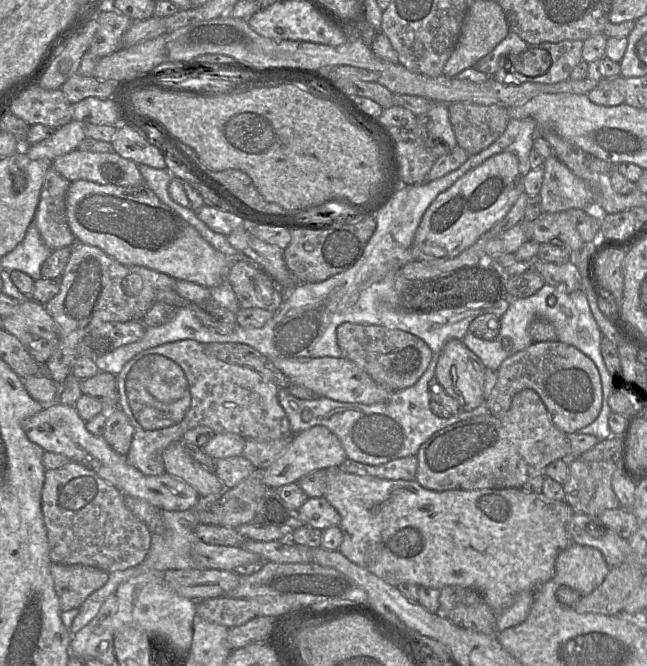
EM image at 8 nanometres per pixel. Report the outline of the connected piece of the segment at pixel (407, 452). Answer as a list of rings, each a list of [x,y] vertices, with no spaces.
[[[432,354],[432,360],[419,380],[405,389],[393,391],[383,402],[366,405],[339,402],[325,397],[312,400],[299,399],[286,388],[279,388],[278,400],[289,419],[292,434],[321,425],[331,430],[351,460],[367,465],[382,465],[389,461],[417,455],[420,446],[437,431],[459,421],[489,413],[486,401],[471,411],[462,411],[450,418],[441,418],[430,409],[429,381],[435,376],[440,354]]]

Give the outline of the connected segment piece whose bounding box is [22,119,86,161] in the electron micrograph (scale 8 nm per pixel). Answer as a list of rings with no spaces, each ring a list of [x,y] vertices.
[[[77,120],[57,128],[49,138],[29,146],[22,146],[22,150],[32,160],[53,161],[55,158],[65,155],[79,146],[86,138],[83,124]]]

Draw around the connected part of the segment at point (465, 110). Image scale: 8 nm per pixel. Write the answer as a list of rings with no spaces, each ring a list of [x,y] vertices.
[[[455,102],[448,108],[457,143],[469,155],[477,154],[495,142],[511,120],[508,109],[496,104]]]

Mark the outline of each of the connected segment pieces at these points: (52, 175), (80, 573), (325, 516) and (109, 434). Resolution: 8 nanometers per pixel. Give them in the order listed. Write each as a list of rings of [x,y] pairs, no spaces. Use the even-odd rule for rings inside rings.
[[[52,165],[47,169],[35,212],[35,223],[51,251],[78,242],[66,216],[66,196],[70,183]]]
[[[52,563],[50,572],[63,612],[79,609],[86,599],[102,588],[109,579],[108,572],[84,565]]]
[[[324,496],[308,497],[298,511],[306,525],[321,530],[341,523],[341,515]]]
[[[120,408],[108,409],[104,439],[112,449],[126,456],[130,450],[134,427]]]

